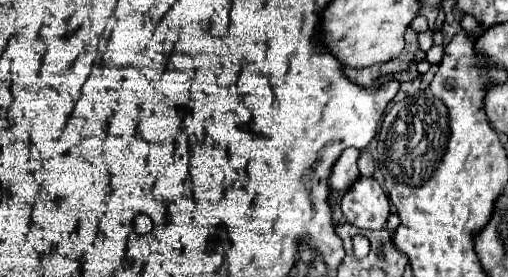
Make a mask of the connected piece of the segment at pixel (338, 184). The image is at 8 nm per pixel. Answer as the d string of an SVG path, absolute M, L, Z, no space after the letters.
M345 149L341 153L341 157L337 159L333 173L329 177L329 185L333 191L347 191L351 187L351 183L359 177L359 169L357 169L359 155L361 155L361 151L357 151L357 149Z

